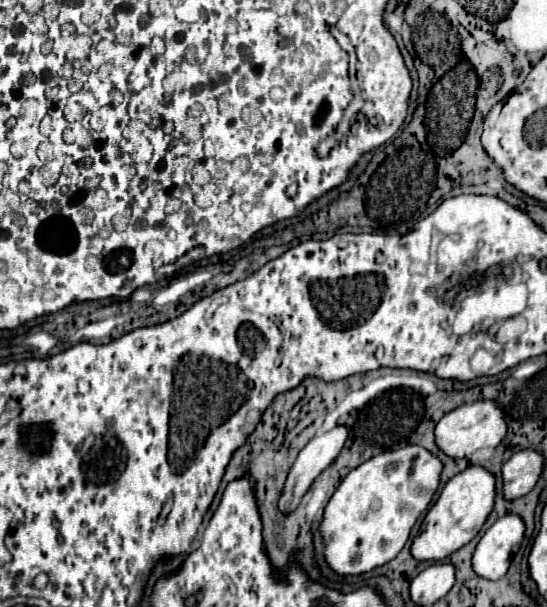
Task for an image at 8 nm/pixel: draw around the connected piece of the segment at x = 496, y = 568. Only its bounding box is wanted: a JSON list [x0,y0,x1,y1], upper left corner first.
[472,514,524,580]

